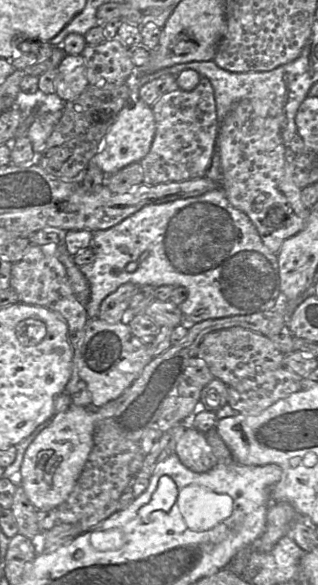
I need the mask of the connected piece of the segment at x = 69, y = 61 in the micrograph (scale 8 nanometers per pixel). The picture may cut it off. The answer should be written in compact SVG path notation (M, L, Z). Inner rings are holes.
M65 55L57 68L55 94L64 102L76 99L89 85L84 57Z

